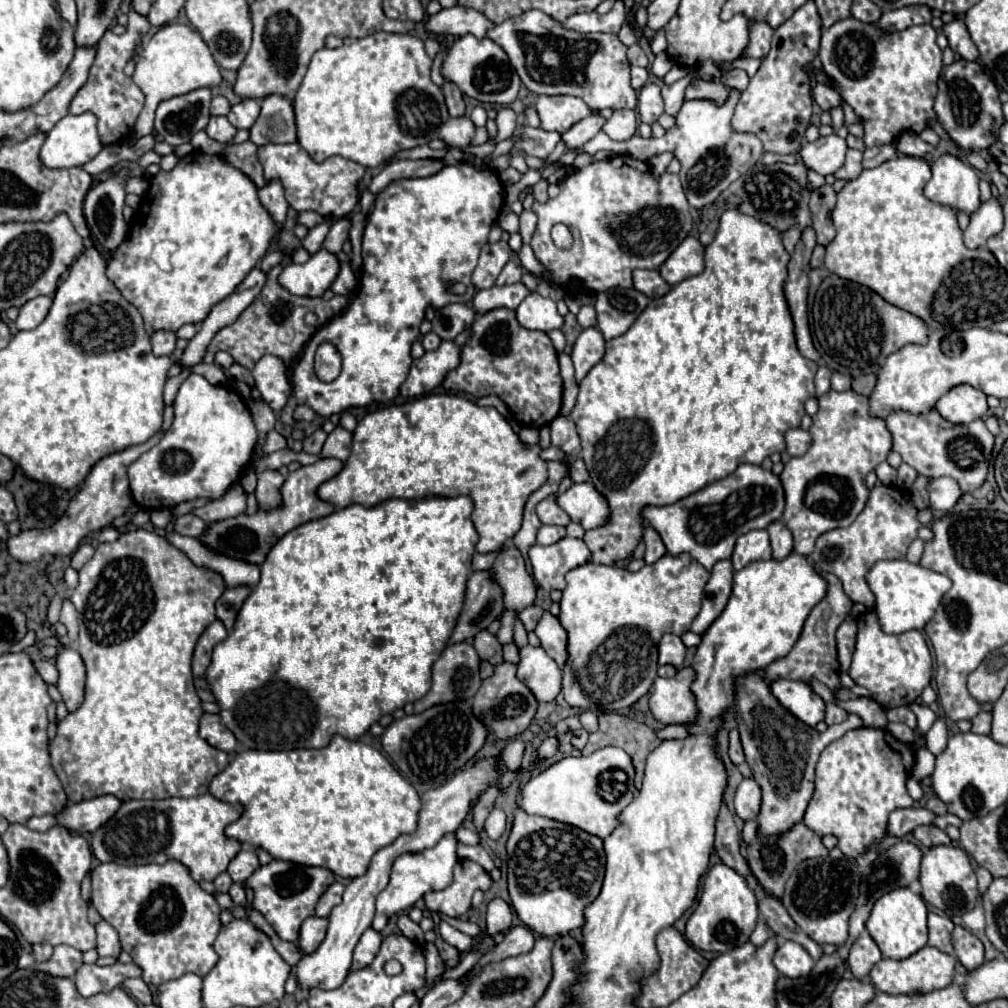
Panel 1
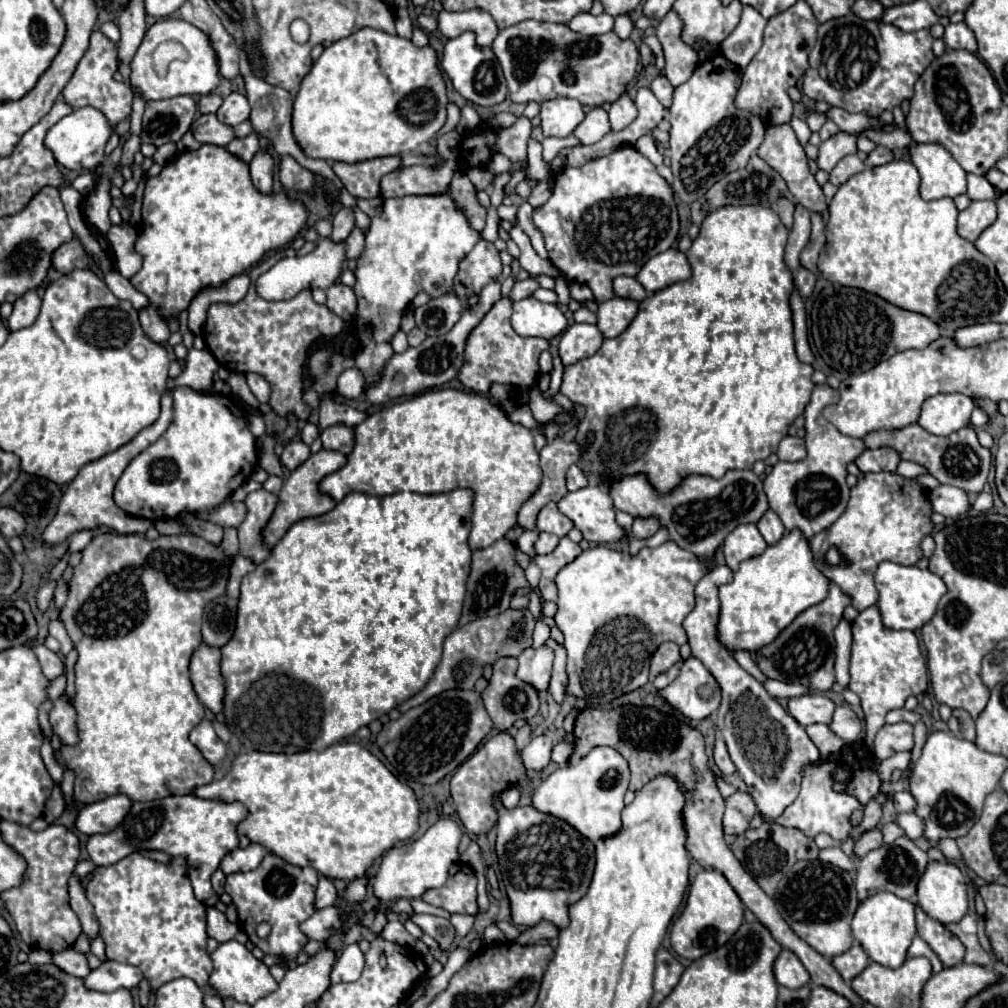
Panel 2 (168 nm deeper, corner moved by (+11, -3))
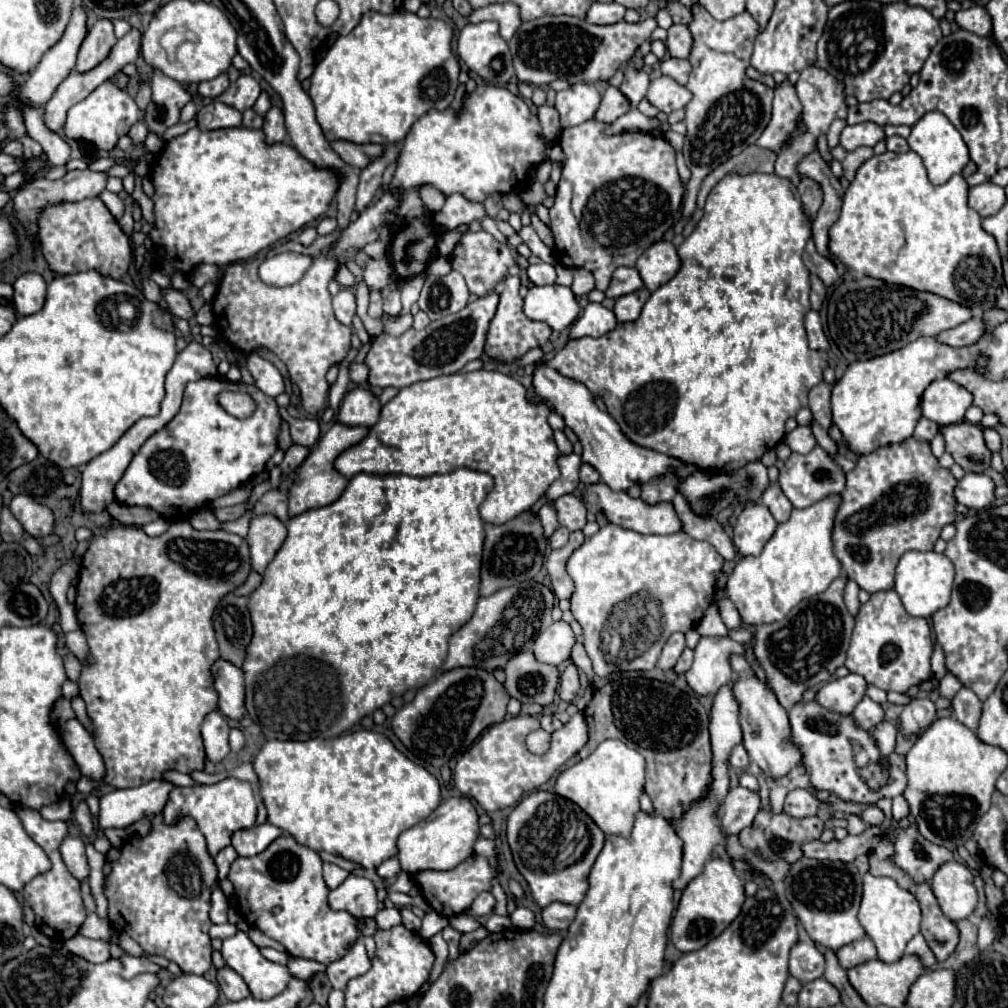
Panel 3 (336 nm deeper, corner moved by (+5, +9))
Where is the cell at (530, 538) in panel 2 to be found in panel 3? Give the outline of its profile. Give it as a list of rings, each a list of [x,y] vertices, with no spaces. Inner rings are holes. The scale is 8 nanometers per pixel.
[[[554,501],[546,503],[546,505],[540,509],[540,521],[542,521],[542,525],[544,525],[544,535],[546,535],[546,539],[560,527],[558,517],[556,517],[556,511],[554,511]]]

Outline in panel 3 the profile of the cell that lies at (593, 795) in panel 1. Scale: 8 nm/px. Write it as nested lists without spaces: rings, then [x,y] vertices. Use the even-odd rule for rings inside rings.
[[[608,739],[590,757],[562,771],[554,791],[582,807],[606,835],[630,835],[636,813],[640,811],[640,795],[644,793],[644,767],[646,761],[638,751],[618,739]]]

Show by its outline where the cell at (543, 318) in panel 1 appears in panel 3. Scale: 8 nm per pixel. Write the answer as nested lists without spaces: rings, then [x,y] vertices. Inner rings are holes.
[[[532,287],[524,299],[524,313],[534,321],[548,323],[552,331],[564,331],[576,321],[580,305],[570,287]]]

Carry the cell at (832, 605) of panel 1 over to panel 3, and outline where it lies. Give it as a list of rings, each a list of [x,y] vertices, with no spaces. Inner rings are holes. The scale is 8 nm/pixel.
[[[838,577],[824,593],[800,601],[782,621],[764,623],[756,629],[754,655],[766,673],[768,687],[786,711],[802,699],[806,689],[816,689],[820,687],[818,683],[830,681],[836,669],[846,661],[854,617],[848,613],[842,599],[844,583],[846,579]]]

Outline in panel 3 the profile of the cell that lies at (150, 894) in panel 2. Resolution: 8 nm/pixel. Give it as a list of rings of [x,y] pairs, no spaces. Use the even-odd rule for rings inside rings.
[[[158,813],[152,819],[152,829],[144,837],[132,837],[124,847],[120,859],[112,865],[112,873],[108,875],[108,889],[104,895],[108,897],[108,917],[112,919],[118,931],[126,931],[132,939],[136,939],[148,955],[162,955],[168,961],[180,965],[184,973],[204,975],[212,967],[212,945],[208,937],[210,929],[210,895],[218,883],[218,869],[214,867],[214,859],[206,849],[206,839],[198,831],[198,825],[190,817],[176,819],[176,823],[164,823],[164,817]]]

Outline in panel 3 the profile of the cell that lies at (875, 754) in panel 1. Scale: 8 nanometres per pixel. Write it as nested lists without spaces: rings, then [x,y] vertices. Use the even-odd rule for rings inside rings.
[[[794,789],[786,797],[784,813],[792,817],[810,817],[818,813],[818,807],[820,807],[820,801],[812,793],[808,793],[806,789]]]

